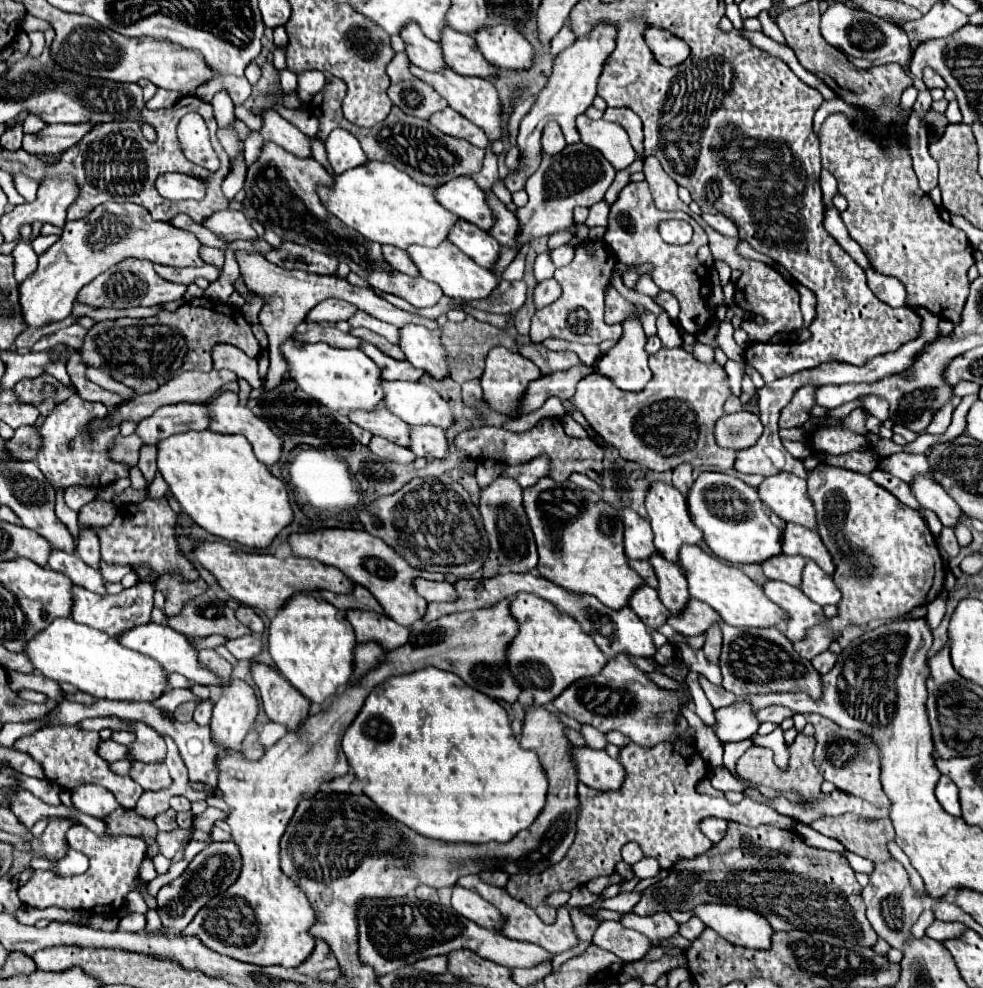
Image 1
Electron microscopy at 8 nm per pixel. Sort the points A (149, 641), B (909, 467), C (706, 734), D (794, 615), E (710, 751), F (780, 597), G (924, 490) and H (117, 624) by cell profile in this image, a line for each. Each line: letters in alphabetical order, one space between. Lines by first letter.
A
B
C E
D F
G
H

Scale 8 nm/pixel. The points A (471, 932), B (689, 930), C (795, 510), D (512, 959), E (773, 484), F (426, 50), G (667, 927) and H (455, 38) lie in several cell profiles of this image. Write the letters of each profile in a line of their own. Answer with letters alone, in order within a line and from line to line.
A D
B
C E
F
G
H

